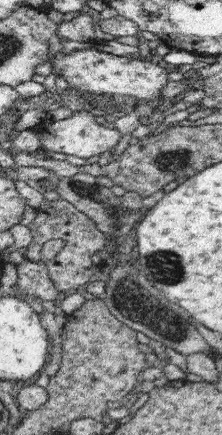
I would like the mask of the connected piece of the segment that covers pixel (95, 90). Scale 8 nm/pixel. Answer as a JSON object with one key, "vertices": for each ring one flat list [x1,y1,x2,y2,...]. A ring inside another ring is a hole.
{"vertices":[[96,48,76,51,69,55,57,54,53,60,53,71,62,75,68,81,70,90,77,92,81,98,106,94,121,99,125,95,131,95,136,99,161,102,165,101,161,91,168,83,169,73,167,69,148,60,117,57,100,52]]}

